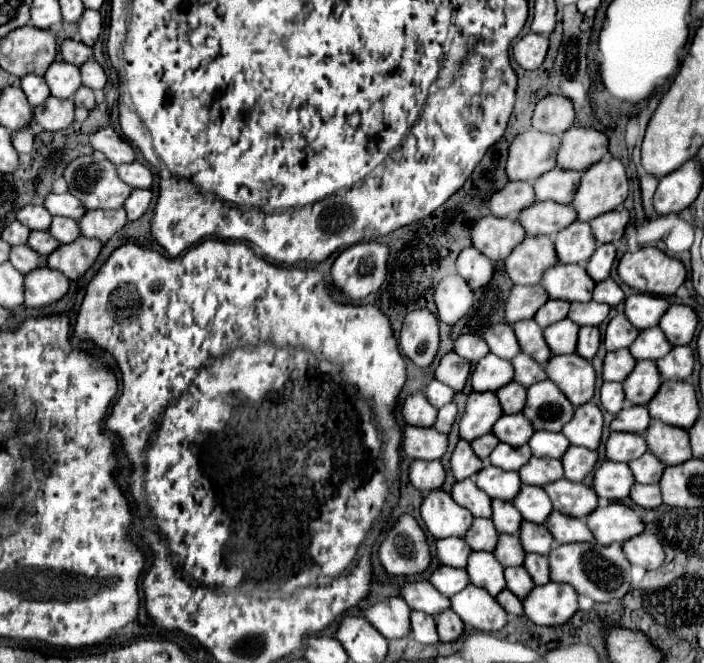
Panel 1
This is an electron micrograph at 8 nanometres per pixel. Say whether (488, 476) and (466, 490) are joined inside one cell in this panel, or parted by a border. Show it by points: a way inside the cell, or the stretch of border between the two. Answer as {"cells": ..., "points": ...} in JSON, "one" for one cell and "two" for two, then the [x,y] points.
{"cells":"two","points":[[473,477],[474,484],[476,484],[476,486],[478,486],[480,490],[487,492],[488,496],[491,499]]}

